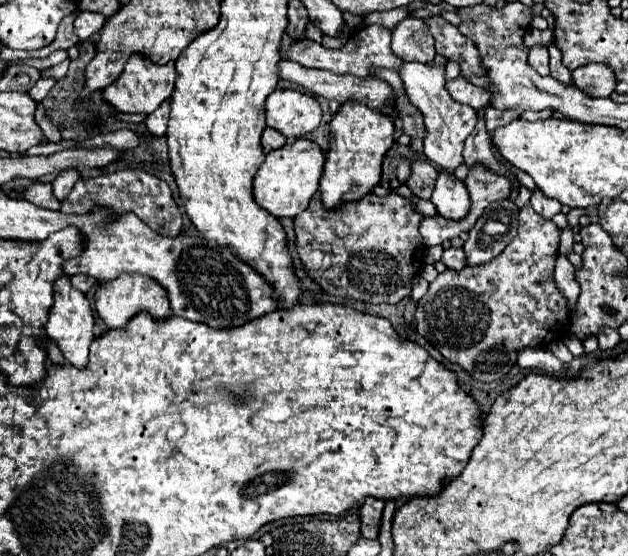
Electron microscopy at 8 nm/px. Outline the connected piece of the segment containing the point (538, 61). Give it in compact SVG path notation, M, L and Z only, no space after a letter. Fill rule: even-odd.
M535 45L529 49L529 63L539 75L549 75L549 53L545 45Z

